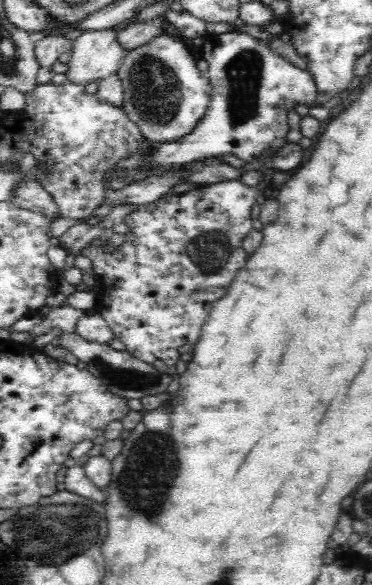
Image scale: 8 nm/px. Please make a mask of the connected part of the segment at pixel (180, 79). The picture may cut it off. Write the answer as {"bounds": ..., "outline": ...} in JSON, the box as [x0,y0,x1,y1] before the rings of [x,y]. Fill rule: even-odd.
{"bounds":[117,35,212,145],"outline":[[[162,35],[146,46],[131,50],[117,70],[123,82],[122,105],[130,120],[138,125],[143,136],[152,145],[174,144],[174,142],[182,140],[194,132],[197,124],[204,118],[211,101],[212,85],[211,81],[198,70],[196,62],[190,47],[183,39]]]}

